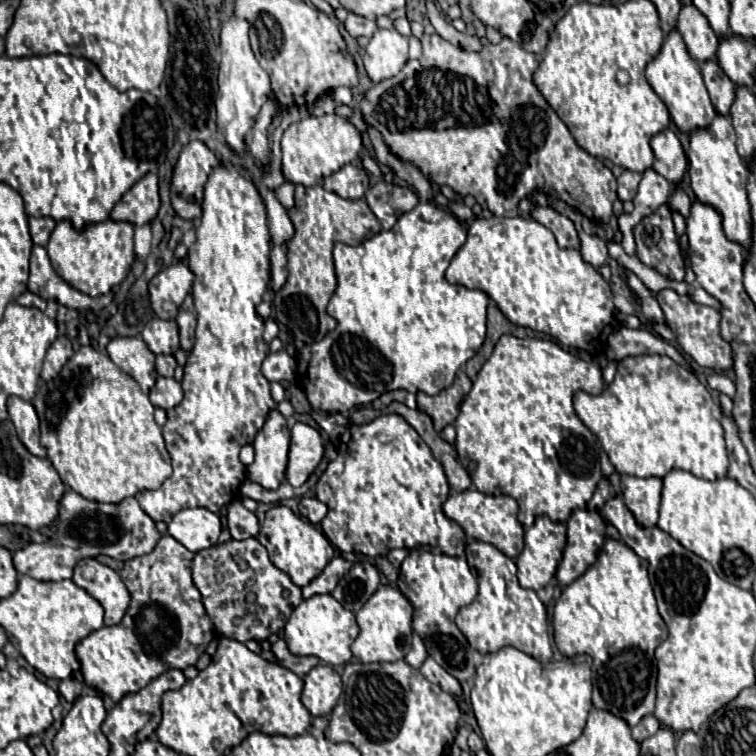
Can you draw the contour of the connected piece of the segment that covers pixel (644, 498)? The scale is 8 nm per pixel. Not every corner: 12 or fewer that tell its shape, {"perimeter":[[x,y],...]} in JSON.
{"perimeter":[[622,478],[638,526],[656,526],[662,480]]}

